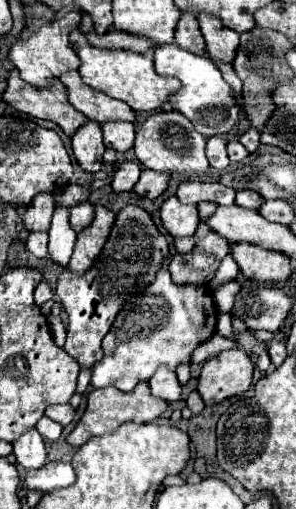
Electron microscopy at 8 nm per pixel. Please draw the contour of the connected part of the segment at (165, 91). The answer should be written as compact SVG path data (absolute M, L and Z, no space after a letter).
M80 29L70 33L70 45L80 57L80 77L94 89L128 103L134 111L156 111L168 99L170 93L178 91L180 83L174 77L162 77L154 71L154 63L148 55L140 55L126 49L100 49L92 47Z

